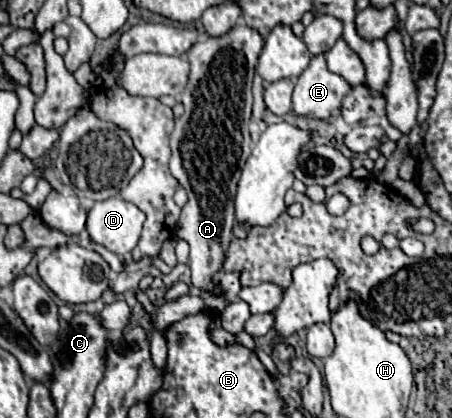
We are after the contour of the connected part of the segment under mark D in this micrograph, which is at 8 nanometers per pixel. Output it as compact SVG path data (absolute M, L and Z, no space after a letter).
M106 198L94 202L88 212L86 230L92 242L106 246L110 252L124 256L138 244L146 216L138 206L122 198Z

